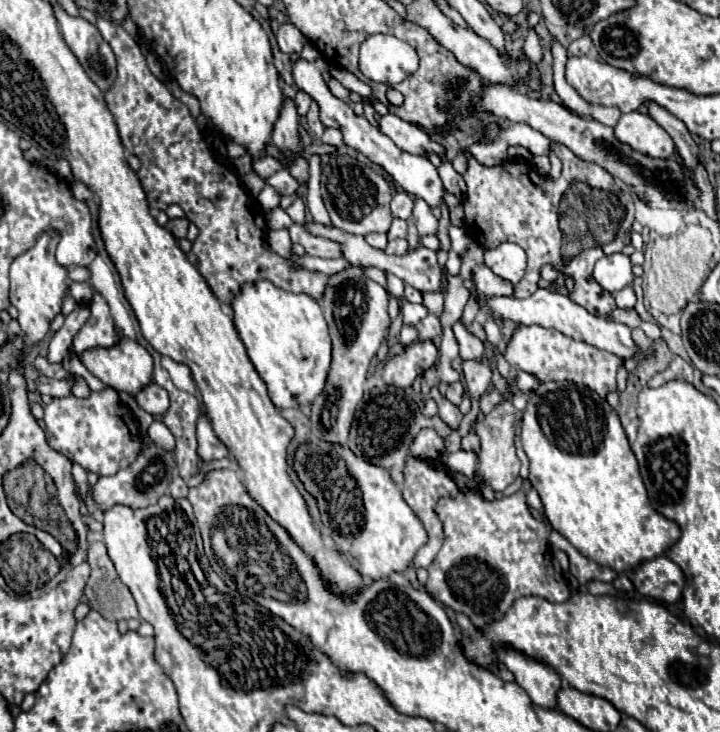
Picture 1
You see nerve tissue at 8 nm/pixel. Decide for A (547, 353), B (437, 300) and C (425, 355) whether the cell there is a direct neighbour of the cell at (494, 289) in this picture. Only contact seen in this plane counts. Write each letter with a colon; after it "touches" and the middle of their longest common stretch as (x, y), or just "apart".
A: apart
B: apart
C: apart

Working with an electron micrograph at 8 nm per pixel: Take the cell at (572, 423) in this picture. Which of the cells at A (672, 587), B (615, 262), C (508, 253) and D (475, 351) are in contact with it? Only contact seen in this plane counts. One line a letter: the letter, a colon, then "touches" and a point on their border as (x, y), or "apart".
A: touches (648, 559)
B: apart
C: apart
D: apart

